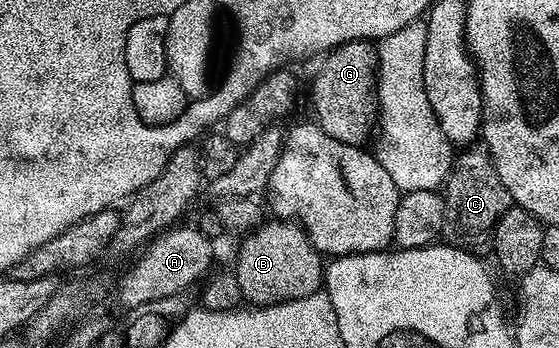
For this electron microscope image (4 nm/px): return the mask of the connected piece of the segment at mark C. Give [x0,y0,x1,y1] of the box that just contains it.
[445,149,512,249]

